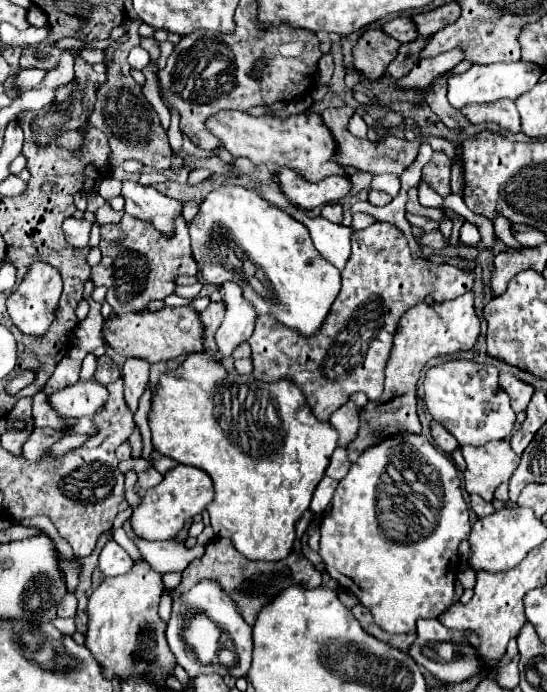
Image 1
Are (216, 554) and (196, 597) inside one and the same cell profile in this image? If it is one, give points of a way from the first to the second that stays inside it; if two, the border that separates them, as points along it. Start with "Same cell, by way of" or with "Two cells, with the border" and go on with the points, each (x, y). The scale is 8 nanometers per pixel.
Two cells, with the border (173, 598), (180, 596), (181, 592), (189, 591), (189, 588), (194, 587), (198, 581), (208, 578), (218, 581), (223, 590), (232, 596), (237, 605)

